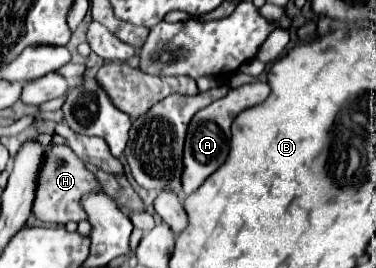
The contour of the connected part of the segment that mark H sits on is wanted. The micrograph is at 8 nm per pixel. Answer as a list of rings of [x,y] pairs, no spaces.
[[[50,145],[46,149],[42,169],[38,173],[32,213],[44,223],[56,223],[56,225],[66,225],[68,221],[80,223],[86,219],[86,211],[80,207],[80,199],[86,193],[98,193],[98,191],[102,191],[100,181],[92,171],[86,169],[84,161],[78,155],[74,155],[74,151],[68,145]]]

